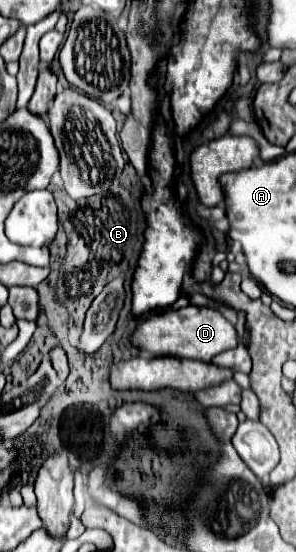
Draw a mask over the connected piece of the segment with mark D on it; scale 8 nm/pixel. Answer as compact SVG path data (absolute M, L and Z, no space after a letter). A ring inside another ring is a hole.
M186 305L180 309L168 309L164 313L148 315L144 321L138 323L132 341L142 351L148 351L158 357L172 355L172 357L210 361L214 355L218 355L222 351L236 349L238 347L238 333L236 333L236 327L218 309Z

